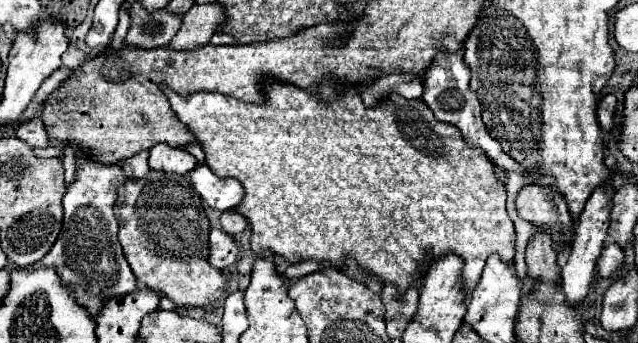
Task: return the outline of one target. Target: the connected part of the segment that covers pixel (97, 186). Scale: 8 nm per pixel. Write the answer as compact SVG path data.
M77 150L77 180L67 188L67 194L63 196L63 228L49 250L49 254L39 260L39 264L55 266L57 274L65 284L71 286L75 298L79 304L83 304L91 316L97 316L103 300L109 300L119 294L129 294L137 286L135 276L123 256L123 250L117 240L117 218L113 214L117 186L127 180L119 164L103 166L99 162L93 162L89 156L85 156L81 150Z

